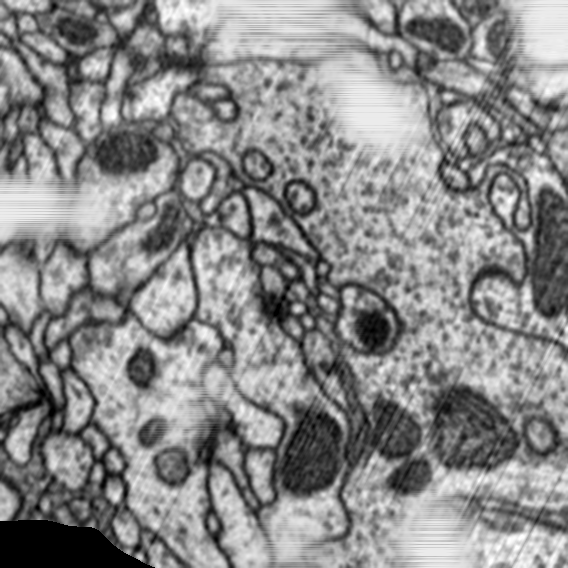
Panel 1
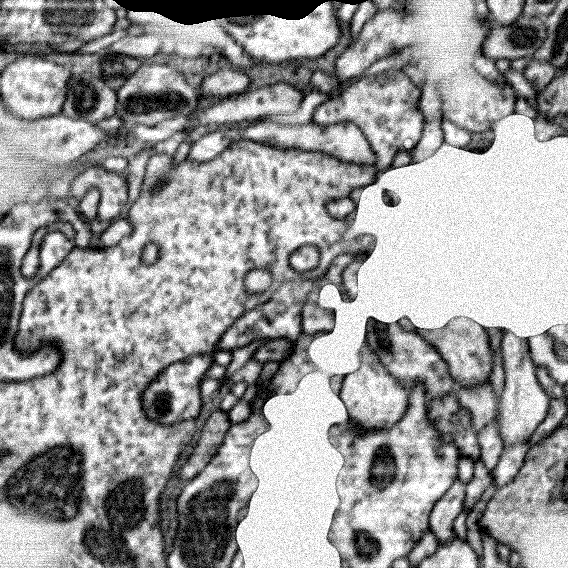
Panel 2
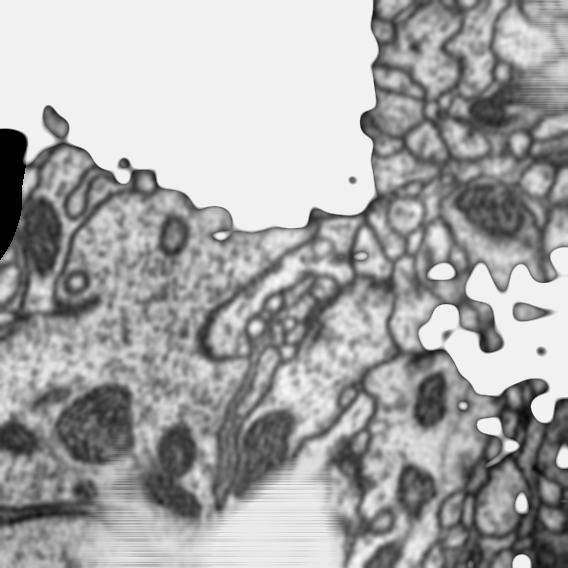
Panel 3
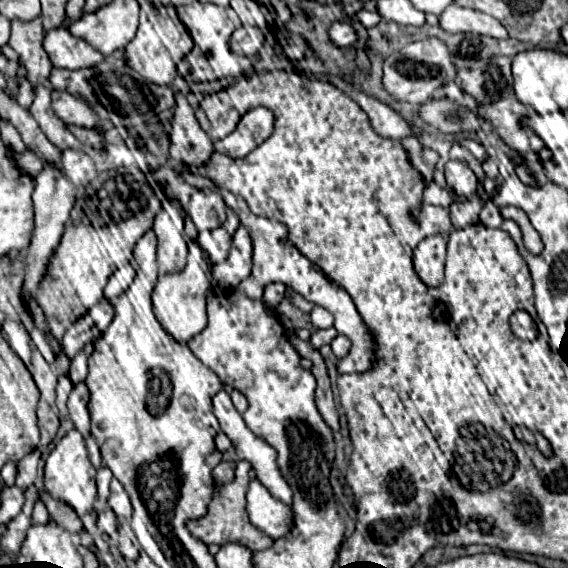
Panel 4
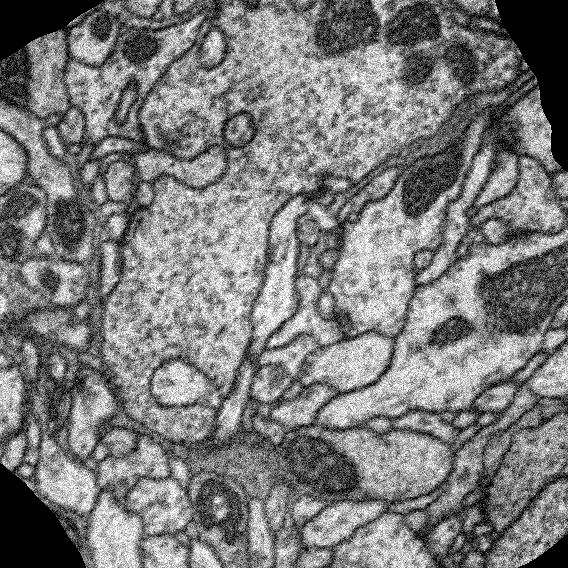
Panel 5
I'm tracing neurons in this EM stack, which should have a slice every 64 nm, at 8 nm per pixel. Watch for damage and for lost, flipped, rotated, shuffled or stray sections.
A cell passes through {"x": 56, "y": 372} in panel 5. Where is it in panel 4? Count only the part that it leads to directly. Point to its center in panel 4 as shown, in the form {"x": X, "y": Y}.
{"x": 343, "y": 34}

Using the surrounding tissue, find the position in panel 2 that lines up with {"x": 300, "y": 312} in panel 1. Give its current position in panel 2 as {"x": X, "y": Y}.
{"x": 236, "y": 397}

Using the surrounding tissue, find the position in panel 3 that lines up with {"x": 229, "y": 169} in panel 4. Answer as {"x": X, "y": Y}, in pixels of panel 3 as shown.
{"x": 387, "y": 169}

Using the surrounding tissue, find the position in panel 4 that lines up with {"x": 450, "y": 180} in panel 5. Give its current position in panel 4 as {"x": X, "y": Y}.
{"x": 289, "y": 466}

